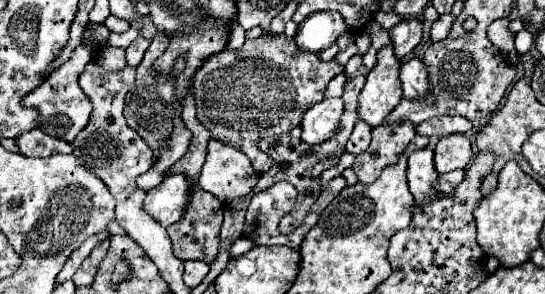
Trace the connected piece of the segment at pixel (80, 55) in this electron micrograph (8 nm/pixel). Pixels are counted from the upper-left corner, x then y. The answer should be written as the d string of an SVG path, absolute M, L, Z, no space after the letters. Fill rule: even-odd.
M89 22L87 28L85 28L85 32L83 32L83 40L75 48L73 56L63 66L59 66L57 70L53 70L51 76L35 92L31 92L27 96L27 100L23 102L25 106L39 108L39 114L41 114L39 128L43 132L49 132L49 136L55 136L55 138L71 142L87 126L89 116L91 116L91 102L85 96L85 92L81 90L81 86L79 86L79 76L85 70L87 62L93 58L93 50L105 46L107 38L109 38L109 28L105 24Z

